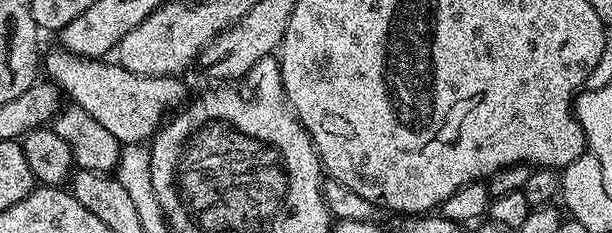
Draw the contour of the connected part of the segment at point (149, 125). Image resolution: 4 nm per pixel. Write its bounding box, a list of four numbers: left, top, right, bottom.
[41,47,189,145]

